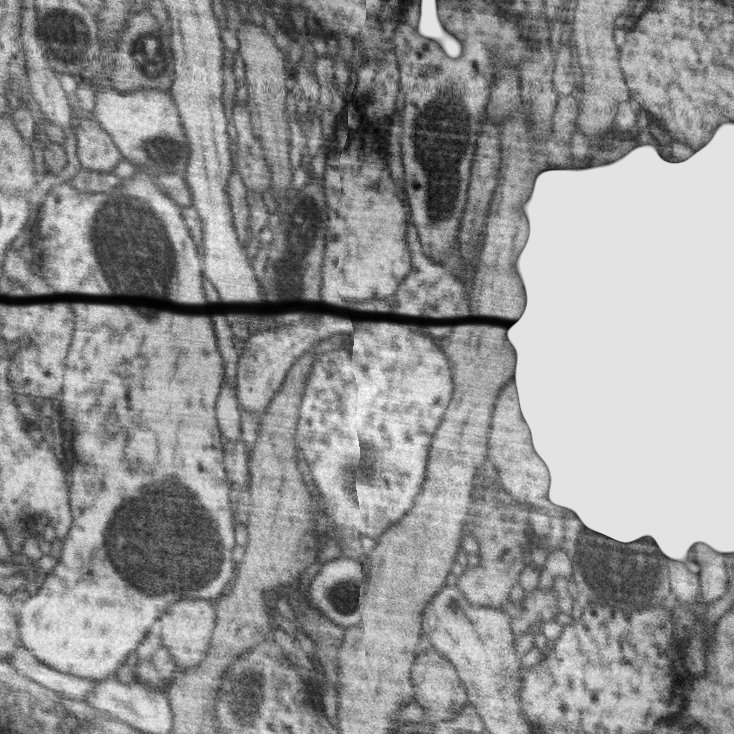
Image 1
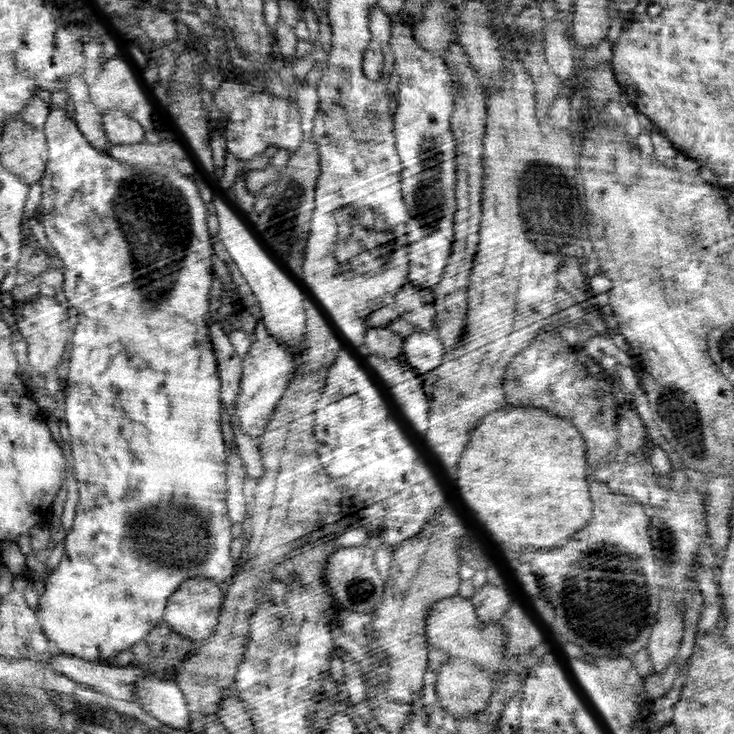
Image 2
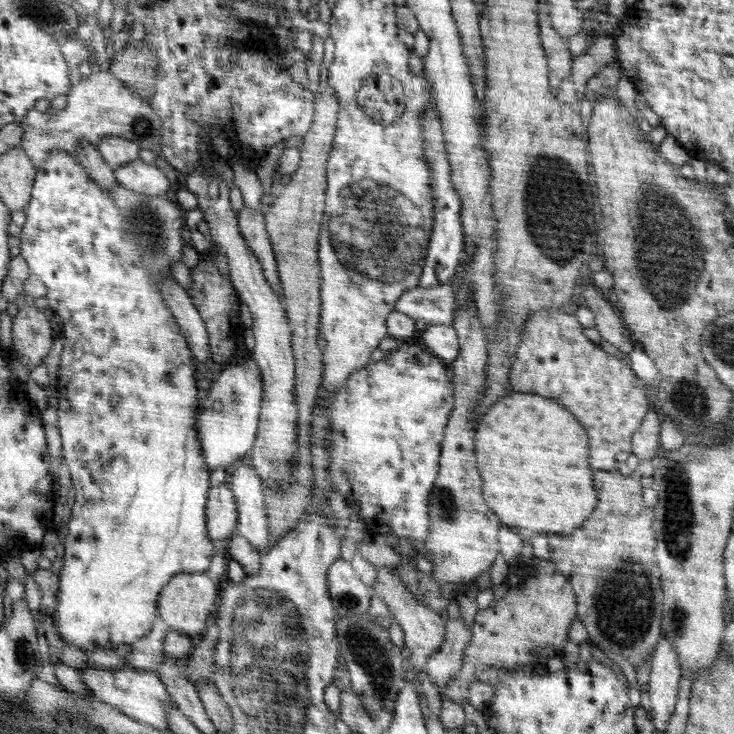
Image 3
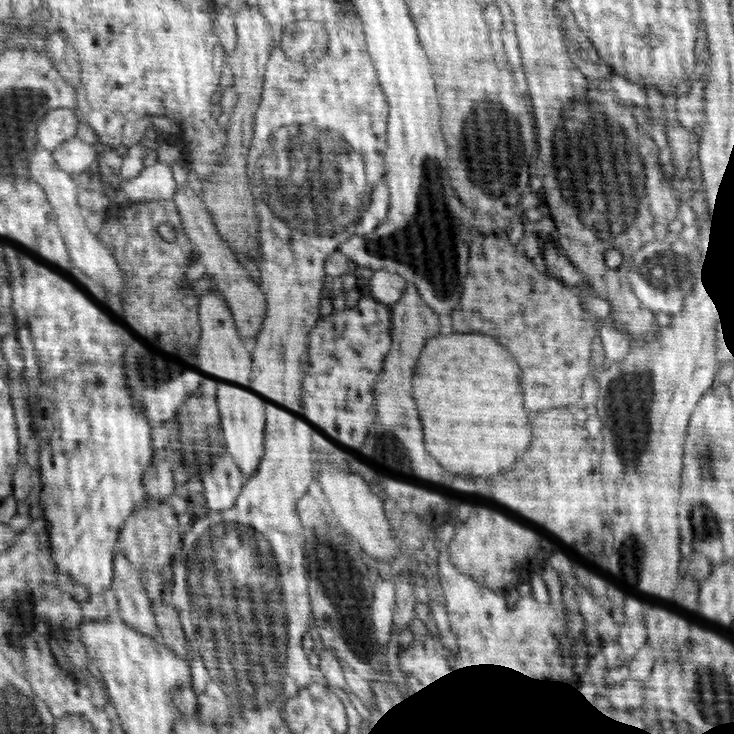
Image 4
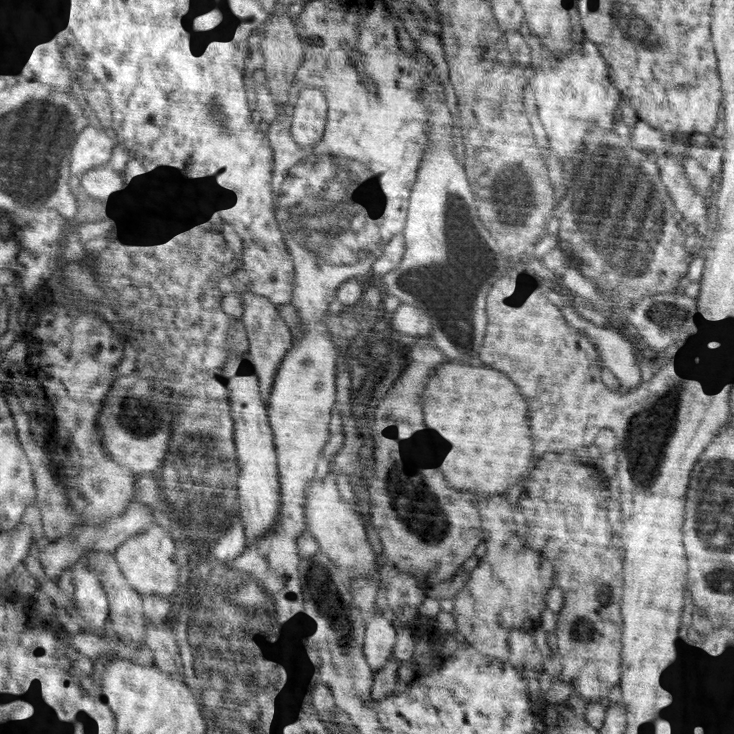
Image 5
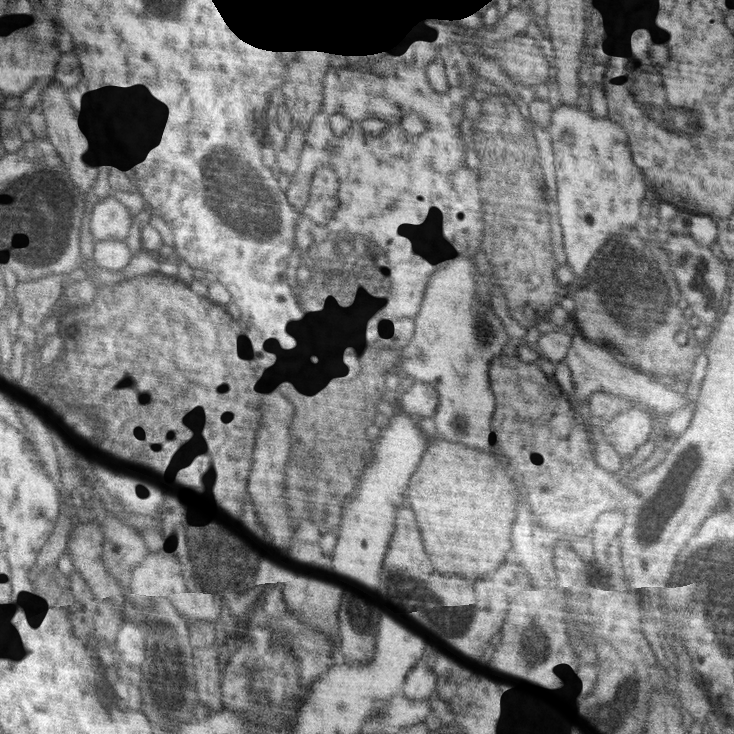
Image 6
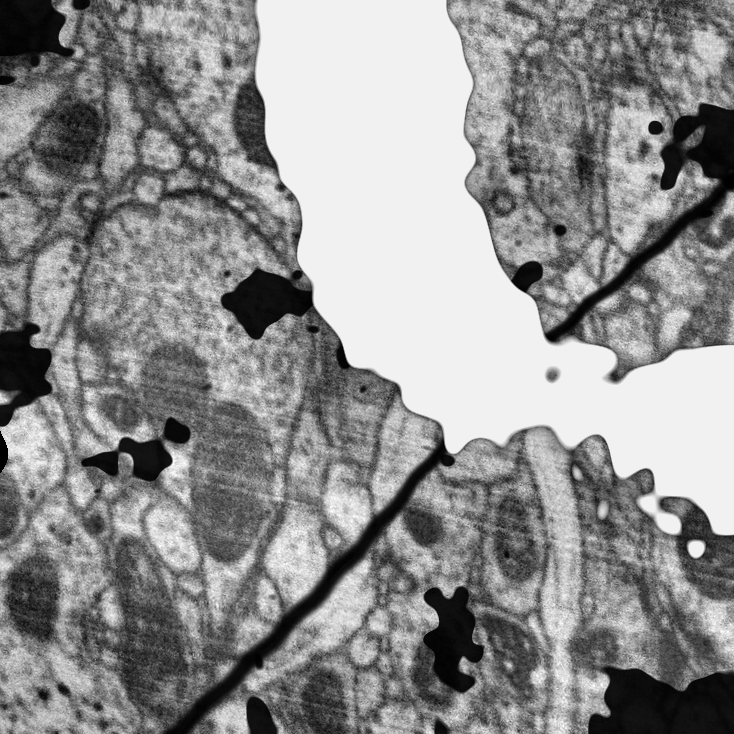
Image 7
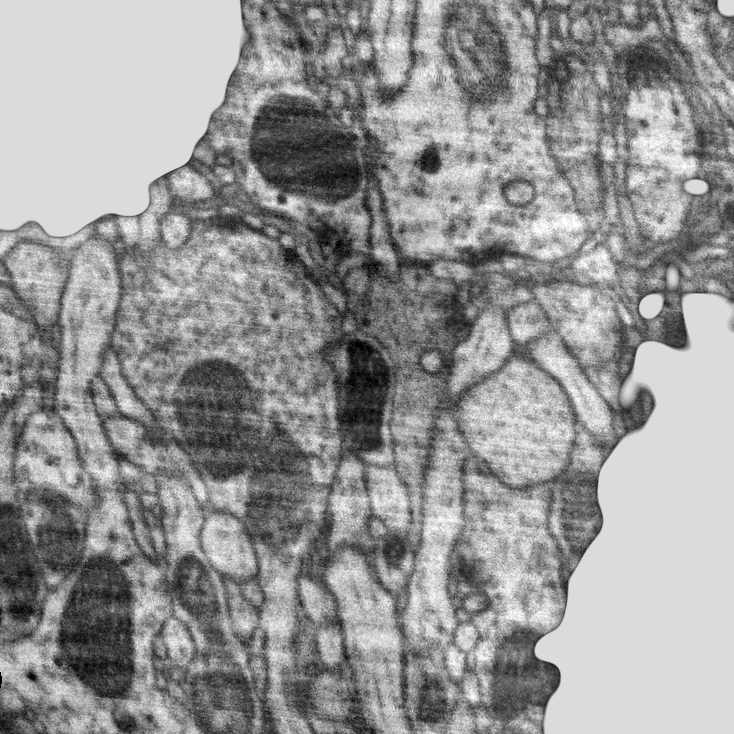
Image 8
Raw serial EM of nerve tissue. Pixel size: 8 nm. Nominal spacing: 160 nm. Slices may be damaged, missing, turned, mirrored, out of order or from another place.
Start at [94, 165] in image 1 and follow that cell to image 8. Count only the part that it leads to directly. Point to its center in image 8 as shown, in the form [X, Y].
[185, 183]

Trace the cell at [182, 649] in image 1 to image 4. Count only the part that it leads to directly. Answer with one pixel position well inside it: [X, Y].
[150, 538]

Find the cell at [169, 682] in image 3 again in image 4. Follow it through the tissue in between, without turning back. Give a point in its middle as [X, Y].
[135, 608]

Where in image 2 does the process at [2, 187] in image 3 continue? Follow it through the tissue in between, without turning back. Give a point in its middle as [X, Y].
[25, 149]

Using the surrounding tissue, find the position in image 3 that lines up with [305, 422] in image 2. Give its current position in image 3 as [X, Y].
[291, 432]

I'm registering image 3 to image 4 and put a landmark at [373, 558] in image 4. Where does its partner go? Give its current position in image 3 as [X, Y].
[403, 631]

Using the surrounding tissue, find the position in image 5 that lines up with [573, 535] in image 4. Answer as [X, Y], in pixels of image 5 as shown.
[587, 566]

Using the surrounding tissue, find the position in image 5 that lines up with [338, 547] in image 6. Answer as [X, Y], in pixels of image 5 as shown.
[345, 464]

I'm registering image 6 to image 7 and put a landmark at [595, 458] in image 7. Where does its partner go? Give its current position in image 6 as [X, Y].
[575, 528]

